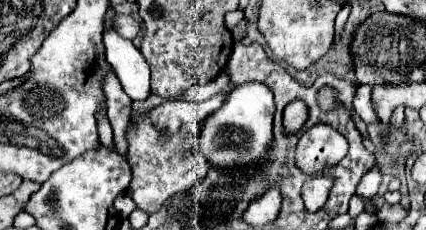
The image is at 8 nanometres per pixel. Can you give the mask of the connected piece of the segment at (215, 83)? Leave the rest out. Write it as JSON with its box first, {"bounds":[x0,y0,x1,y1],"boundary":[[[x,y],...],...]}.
{"bounds":[177,71,230,103],"boundary":[[[222,71],[214,80],[208,82],[206,85],[195,85],[190,87],[177,100],[200,103],[208,100],[222,88],[224,88],[230,79],[225,71]]]}

